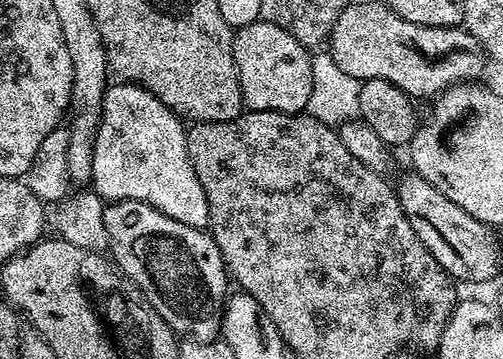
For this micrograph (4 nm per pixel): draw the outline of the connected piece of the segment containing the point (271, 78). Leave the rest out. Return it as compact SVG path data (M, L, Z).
M256 20L233 35L233 58L237 68L237 78L241 84L242 102L250 110L279 111L280 113L299 113L308 110L313 86L313 62L311 53L302 45L295 35L283 31L283 27L273 25L269 21Z

